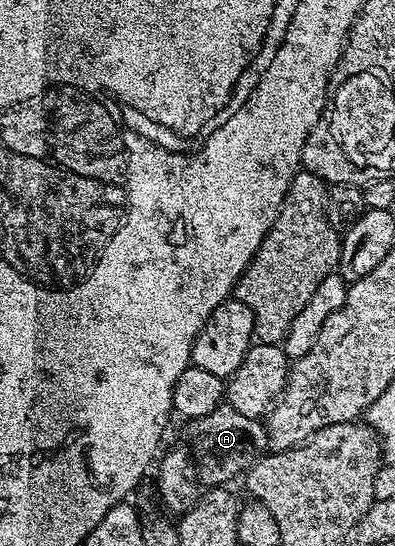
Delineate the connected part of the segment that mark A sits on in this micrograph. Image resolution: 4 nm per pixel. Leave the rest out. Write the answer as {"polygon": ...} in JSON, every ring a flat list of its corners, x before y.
{"polygon":[[228,404,218,406,216,412,208,412,208,416,193,419,189,426,188,450,196,477,206,488,222,488,230,484,226,482,249,470,268,450,265,425,259,419,243,416]]}

